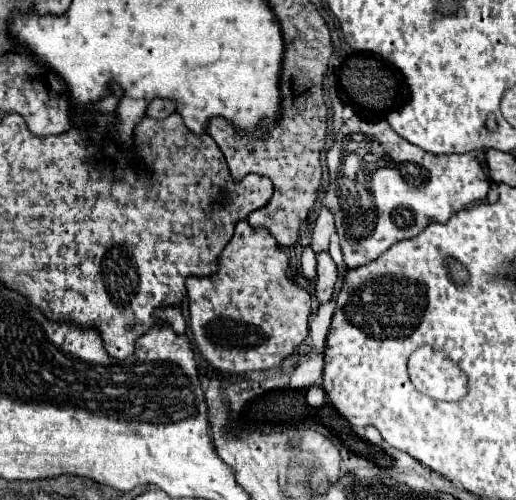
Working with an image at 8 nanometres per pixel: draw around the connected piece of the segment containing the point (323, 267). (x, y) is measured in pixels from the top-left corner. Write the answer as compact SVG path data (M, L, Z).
M318 253L318 271L316 271L316 289L314 295L320 305L328 303L334 297L334 287L338 279L338 267L328 253Z

